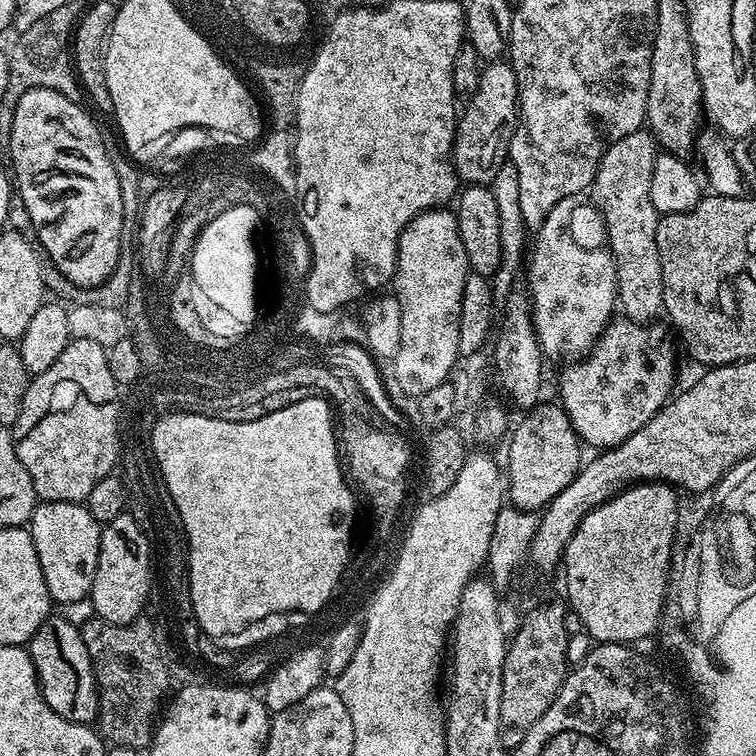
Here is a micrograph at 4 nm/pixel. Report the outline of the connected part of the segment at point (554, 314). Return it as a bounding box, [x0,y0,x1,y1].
[526,194,618,361]

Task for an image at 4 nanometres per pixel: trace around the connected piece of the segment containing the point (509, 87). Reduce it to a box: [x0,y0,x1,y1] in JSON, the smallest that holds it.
[452,59,520,185]

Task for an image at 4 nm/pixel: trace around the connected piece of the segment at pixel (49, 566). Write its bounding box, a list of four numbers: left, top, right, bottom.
[30,500,101,604]

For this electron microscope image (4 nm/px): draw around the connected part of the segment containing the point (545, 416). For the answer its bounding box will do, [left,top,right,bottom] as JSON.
[506,402,582,512]

